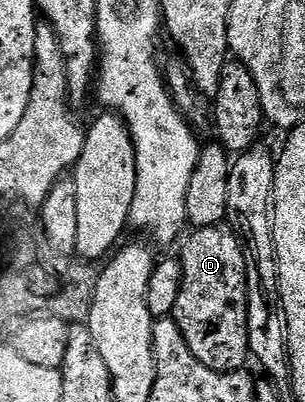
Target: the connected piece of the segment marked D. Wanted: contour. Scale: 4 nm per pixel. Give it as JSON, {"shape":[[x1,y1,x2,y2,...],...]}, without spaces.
{"shape":[[226,225,217,227,200,227,186,236,187,244,183,247,181,262,183,280,181,293,177,293,174,319,185,337,185,345,201,365,214,371,242,371,248,366,249,337,247,336,247,270,245,257,237,237]]}

